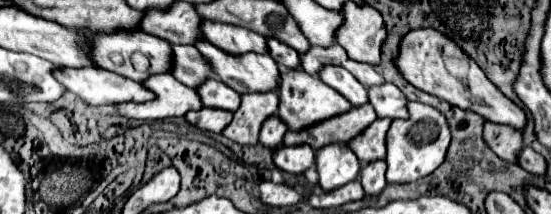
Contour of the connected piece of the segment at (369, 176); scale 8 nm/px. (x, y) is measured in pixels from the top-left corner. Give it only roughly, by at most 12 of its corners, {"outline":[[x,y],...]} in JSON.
{"outline":[[369,162],[361,168],[365,194],[381,194],[387,162]]}

